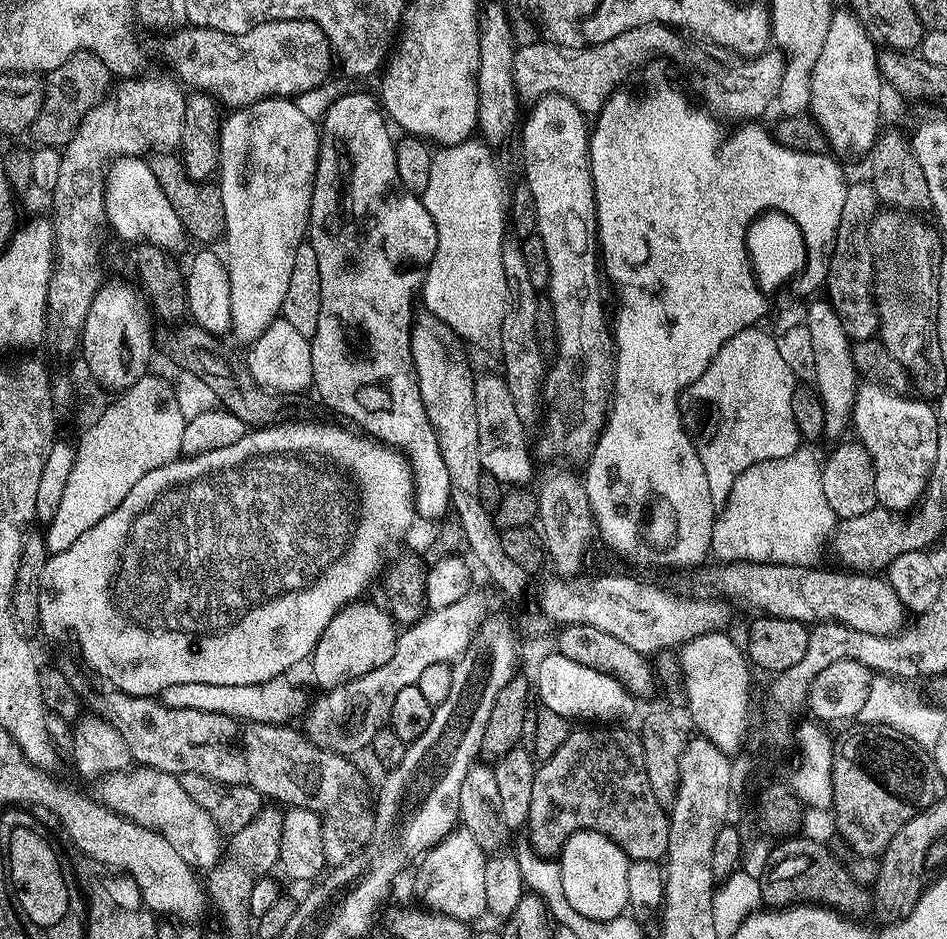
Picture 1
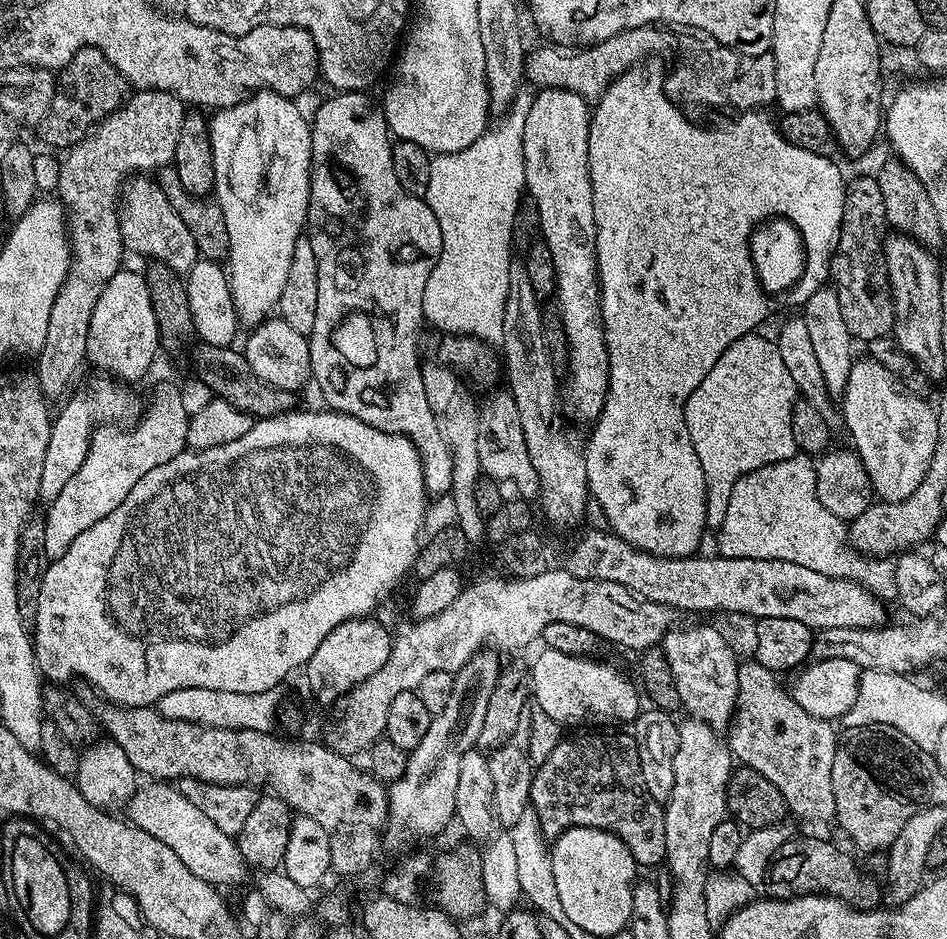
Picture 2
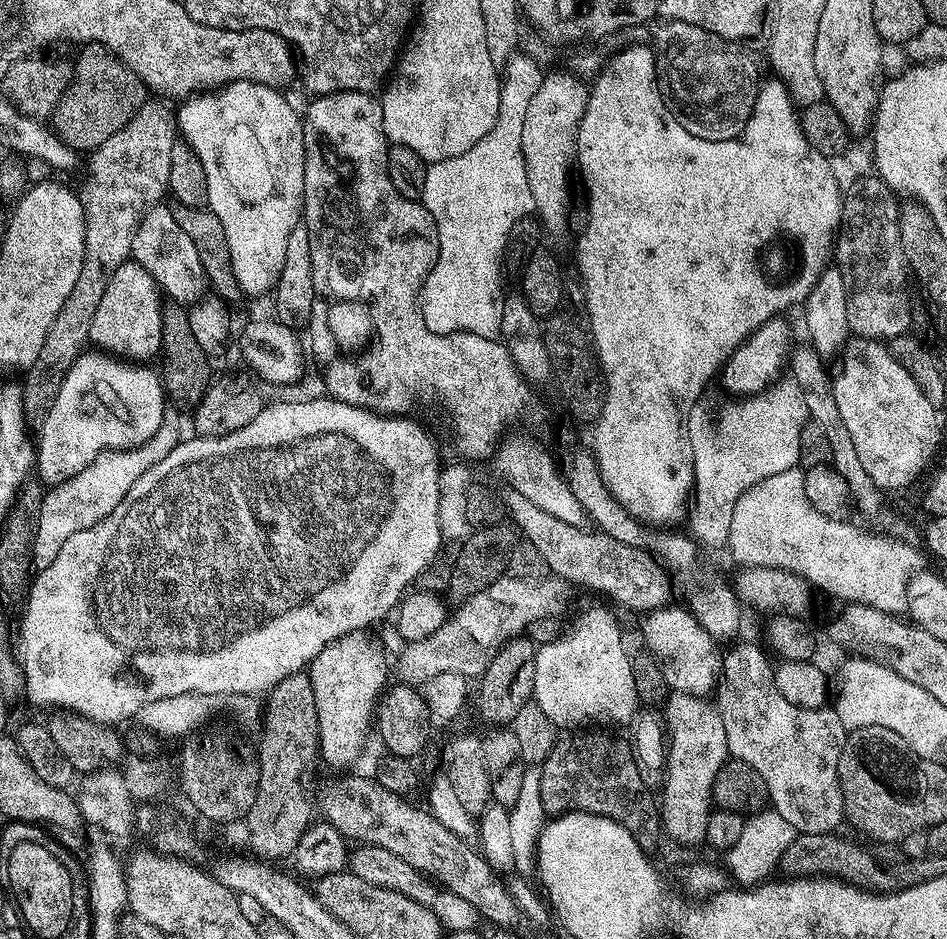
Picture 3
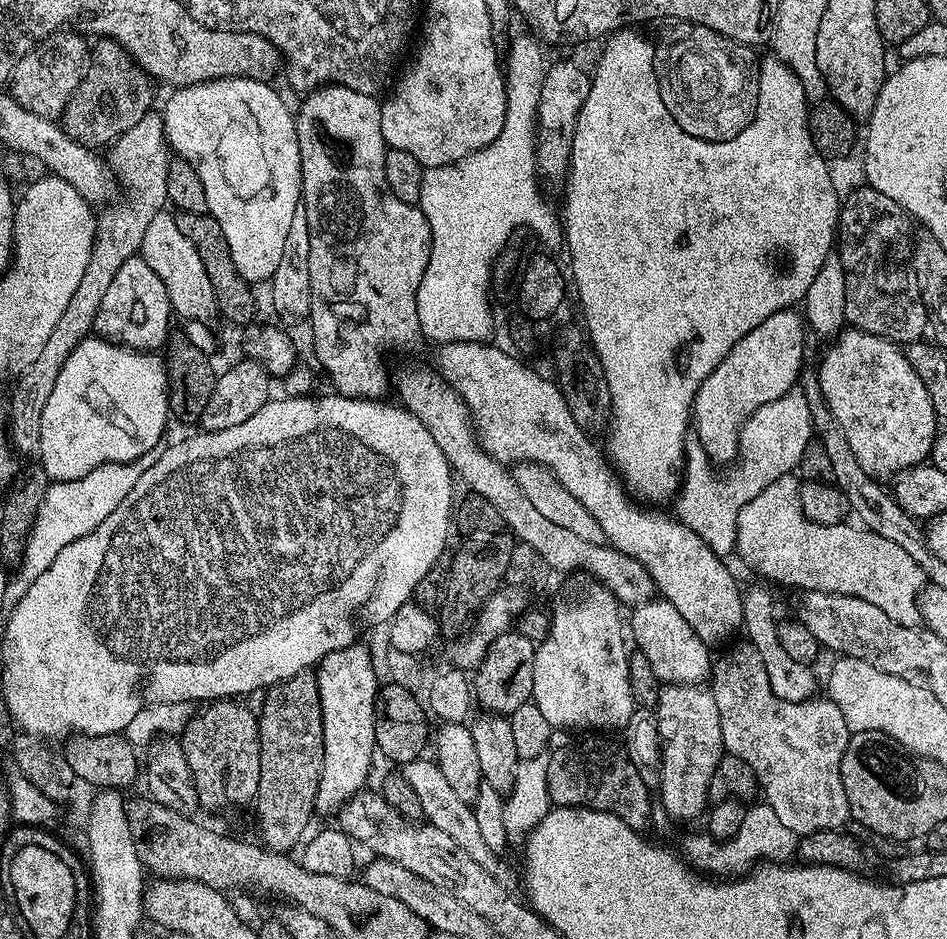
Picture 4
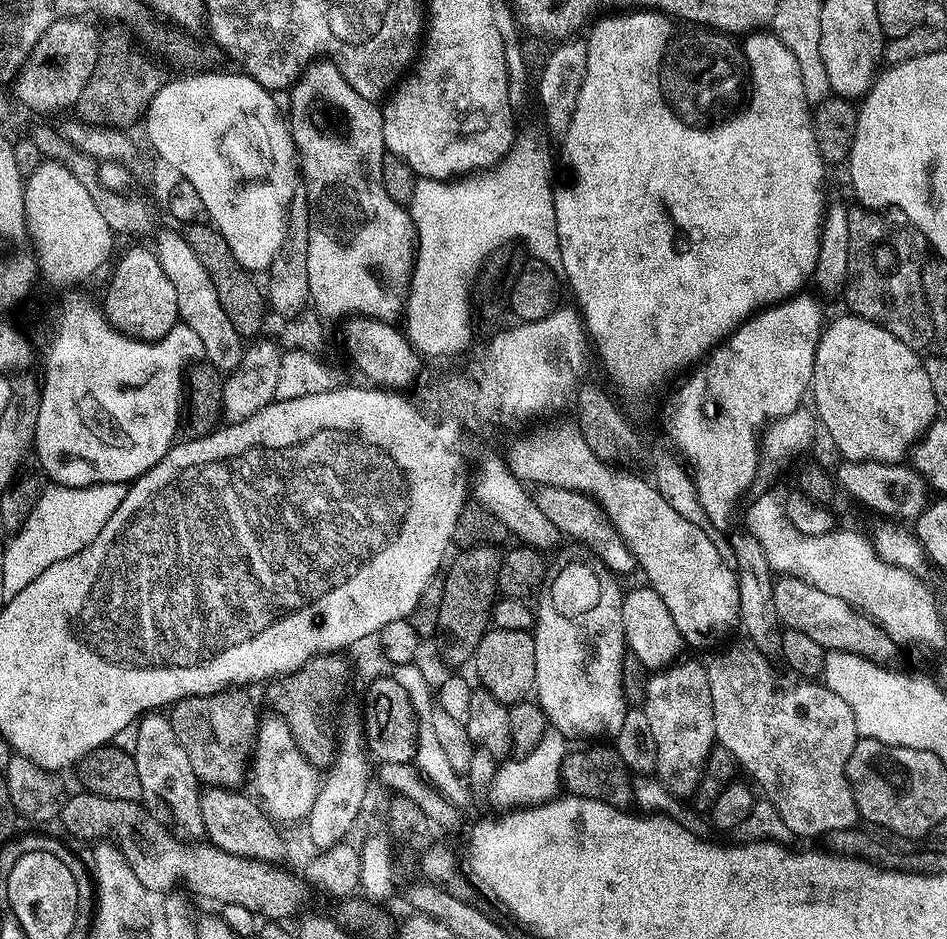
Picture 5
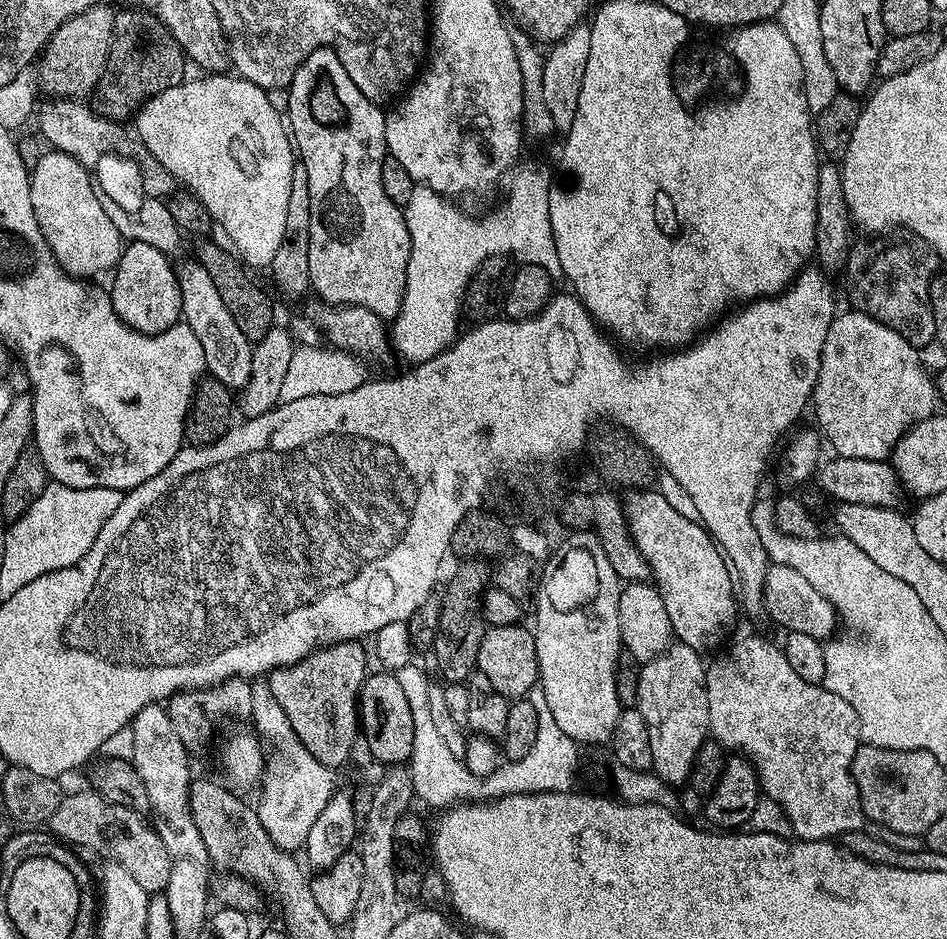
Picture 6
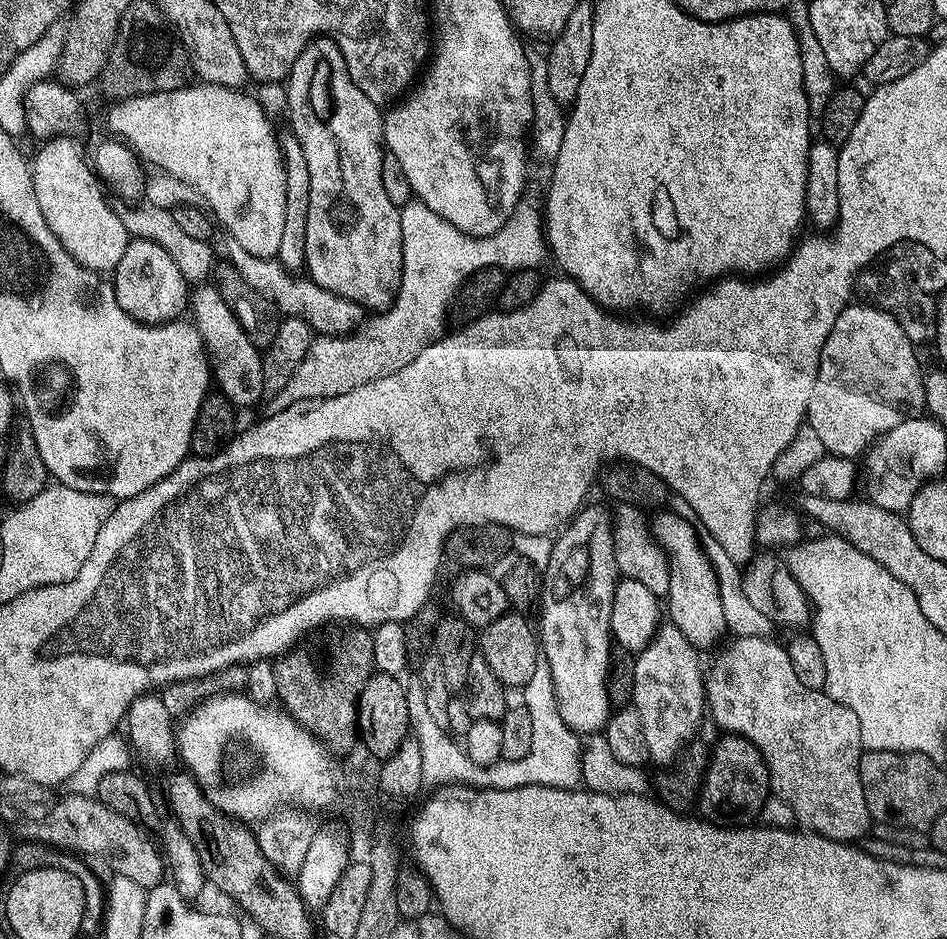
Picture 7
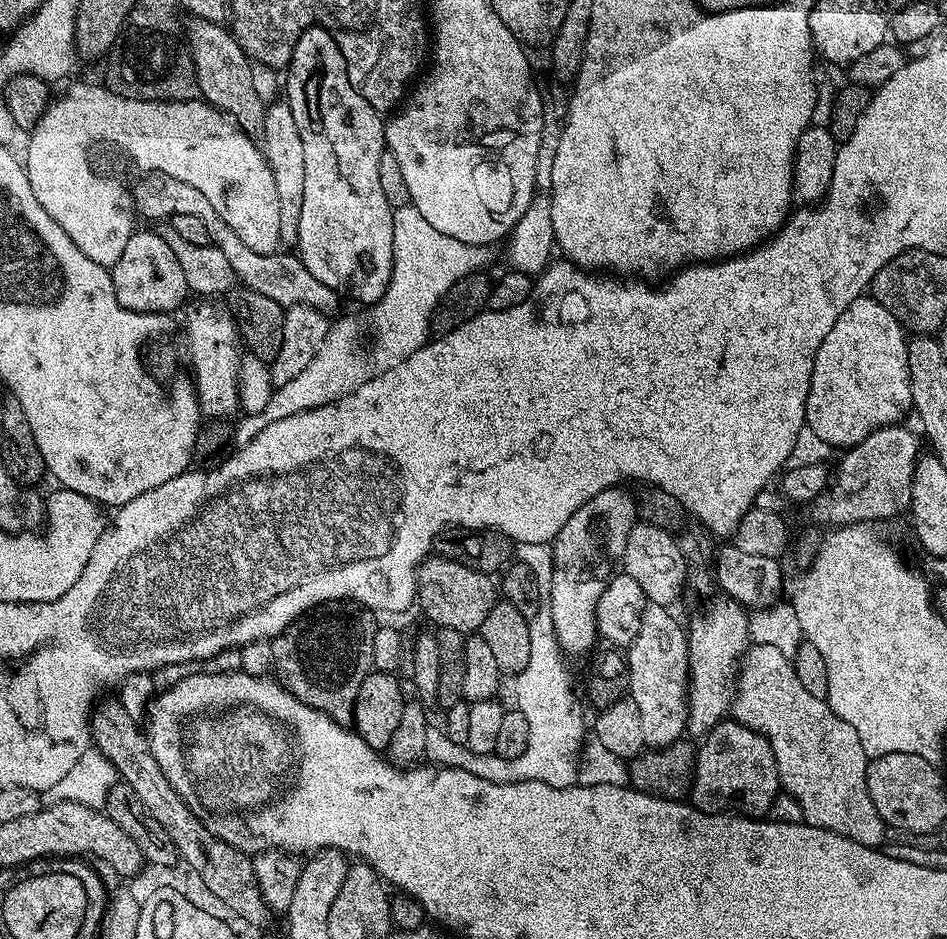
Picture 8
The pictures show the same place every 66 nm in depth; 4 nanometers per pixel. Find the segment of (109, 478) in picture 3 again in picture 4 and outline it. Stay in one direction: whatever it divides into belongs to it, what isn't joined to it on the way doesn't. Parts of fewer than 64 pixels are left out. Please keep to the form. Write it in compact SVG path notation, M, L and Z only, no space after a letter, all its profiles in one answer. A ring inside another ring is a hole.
M155 451L147 452L145 456L139 456L137 460L132 460L128 464L103 464L90 474L86 474L80 480L61 480L59 482L49 483L46 494L42 498L42 506L38 506L38 518L32 527L30 538L26 542L24 558L18 565L20 572L11 573L6 590L2 593L2 600L8 603L8 606L15 606L26 594L28 587L70 546L70 542L76 542L86 534L90 534L118 506L122 506L122 498L130 494L134 482L142 478L146 469L156 461L157 453ZM16 572L16 573L15 573Z

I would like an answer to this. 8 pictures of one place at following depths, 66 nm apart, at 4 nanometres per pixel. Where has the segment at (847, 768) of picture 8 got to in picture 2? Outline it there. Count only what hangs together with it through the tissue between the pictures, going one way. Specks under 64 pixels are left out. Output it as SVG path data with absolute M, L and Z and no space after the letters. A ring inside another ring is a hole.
M744 662L740 664L740 669L738 670L738 690L740 692L738 695L736 695L736 711L732 713L732 722L730 725L730 733L732 732L732 740L730 739L730 751L733 757L735 757L735 759L739 761L741 765L753 768L754 770L758 772L758 774L762 774L762 777L768 778L770 782L774 783L775 786L778 786L778 790L780 791L783 798L785 798L785 801L788 804L788 811L789 813L791 813L793 817L796 815L796 816L801 816L801 818L804 820L829 820L831 821L833 817L835 817L835 814L836 814L836 807L834 806L834 786L832 785L832 771L834 770L834 754L836 753L836 745L838 743L838 732L836 736L835 730L832 729L832 728L835 728L833 721L823 720L822 718L814 718L814 714L806 714L806 710L802 710L802 706L798 706L798 702L794 702L792 700L791 695L789 695L789 693L785 691L785 689L784 689L784 692L782 689L780 689L780 684L776 680L779 680L777 673L771 672L770 670L766 670L766 666L762 666L761 664L757 664L755 662L749 662L749 664L746 664L746 662Z

